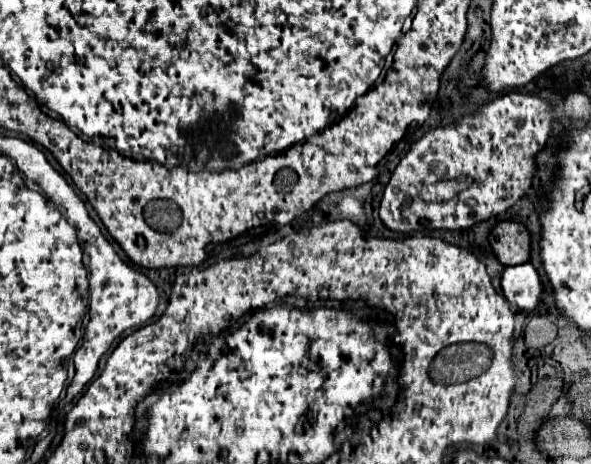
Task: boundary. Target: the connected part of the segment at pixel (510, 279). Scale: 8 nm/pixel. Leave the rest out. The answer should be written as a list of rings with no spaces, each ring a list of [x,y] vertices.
[[[522,263],[516,267],[506,267],[502,273],[504,297],[518,309],[534,311],[544,293],[542,279],[532,263]]]

